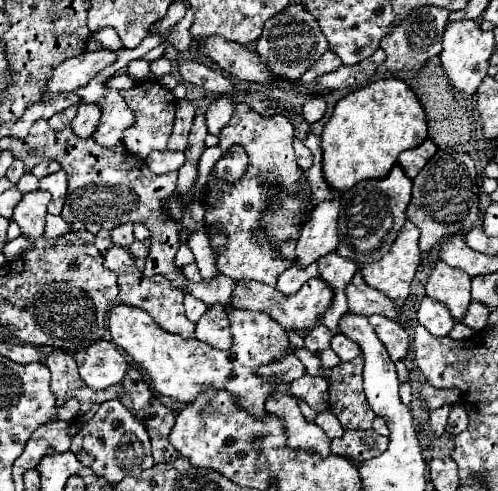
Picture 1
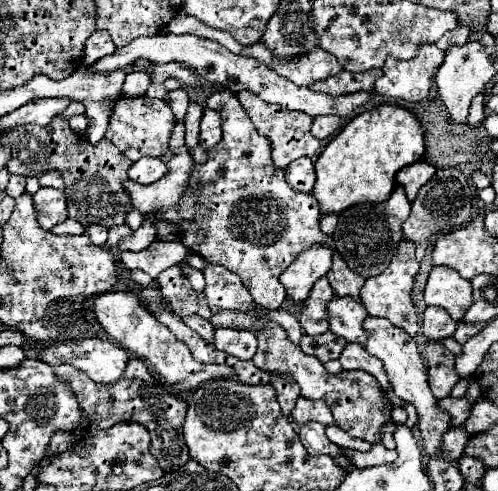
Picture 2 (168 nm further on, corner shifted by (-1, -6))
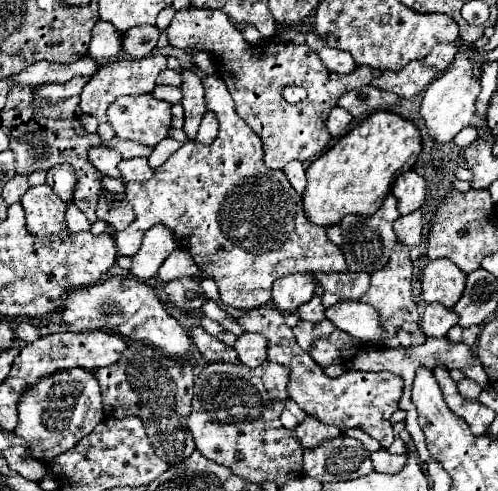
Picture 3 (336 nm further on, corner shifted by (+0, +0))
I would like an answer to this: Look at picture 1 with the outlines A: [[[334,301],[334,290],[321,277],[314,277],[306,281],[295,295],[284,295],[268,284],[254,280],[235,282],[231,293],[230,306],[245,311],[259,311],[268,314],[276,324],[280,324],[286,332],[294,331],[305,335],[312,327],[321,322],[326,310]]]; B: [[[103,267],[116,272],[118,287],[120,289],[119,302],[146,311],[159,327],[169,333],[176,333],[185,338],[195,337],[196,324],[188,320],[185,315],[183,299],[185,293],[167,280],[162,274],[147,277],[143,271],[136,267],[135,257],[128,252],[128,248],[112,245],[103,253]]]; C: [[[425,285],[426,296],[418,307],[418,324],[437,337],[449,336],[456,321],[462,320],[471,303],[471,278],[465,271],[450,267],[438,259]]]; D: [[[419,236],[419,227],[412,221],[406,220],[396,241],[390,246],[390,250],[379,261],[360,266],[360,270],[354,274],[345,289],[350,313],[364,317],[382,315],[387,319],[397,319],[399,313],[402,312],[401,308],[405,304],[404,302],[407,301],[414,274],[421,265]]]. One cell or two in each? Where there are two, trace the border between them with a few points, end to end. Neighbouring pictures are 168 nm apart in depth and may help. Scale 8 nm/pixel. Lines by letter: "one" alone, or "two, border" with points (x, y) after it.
A: one
B: one
C: two, border (426, 296), (441, 302), (455, 321)
D: two, border (360, 270), (359, 272), (367, 284), (383, 292), (400, 308)

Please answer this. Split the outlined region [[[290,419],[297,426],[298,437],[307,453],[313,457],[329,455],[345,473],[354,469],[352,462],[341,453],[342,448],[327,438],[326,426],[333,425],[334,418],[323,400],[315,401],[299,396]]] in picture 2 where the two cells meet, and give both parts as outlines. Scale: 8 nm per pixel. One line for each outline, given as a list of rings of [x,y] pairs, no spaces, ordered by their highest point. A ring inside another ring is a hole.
[[[303,396],[297,398],[290,419],[297,427],[309,422],[321,423],[324,426],[334,424],[333,414],[323,400],[309,400],[303,398]]]
[[[309,422],[297,427],[298,437],[301,444],[307,450],[307,453],[313,457],[329,455],[334,459],[334,463],[344,469],[345,473],[354,469],[352,462],[348,460],[346,455],[342,454],[342,448],[336,443],[331,443],[326,435],[326,426],[317,422]]]

